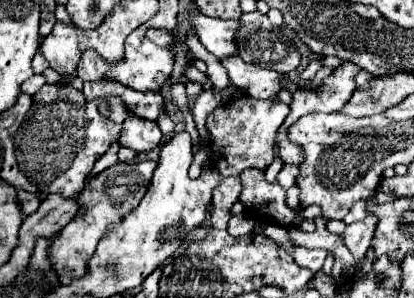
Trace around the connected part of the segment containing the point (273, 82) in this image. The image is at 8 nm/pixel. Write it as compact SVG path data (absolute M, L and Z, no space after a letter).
M241 57L227 59L227 65L223 65L229 73L229 81L247 91L247 95L255 99L273 99L283 89L283 81L287 81L287 75L281 75L273 69L261 69L251 63L245 63Z

